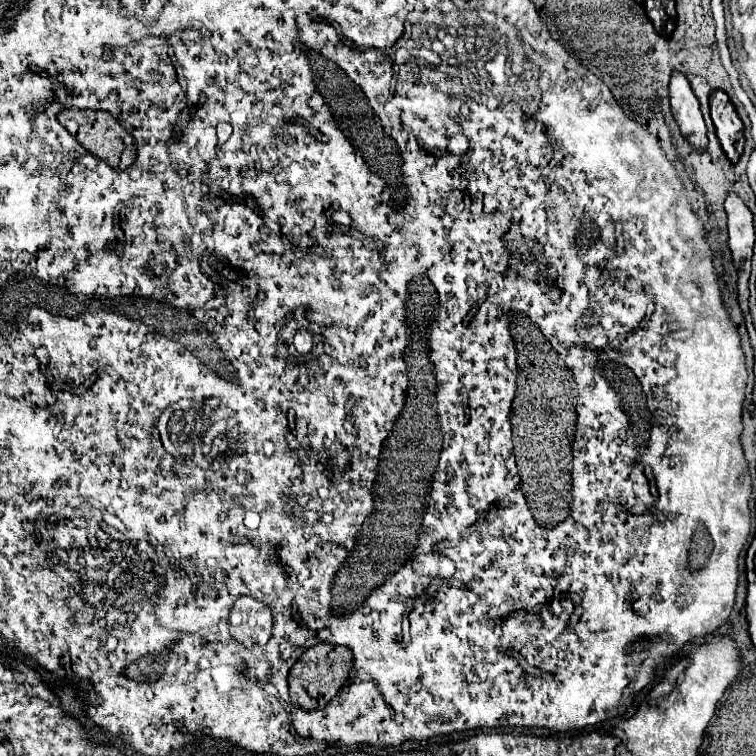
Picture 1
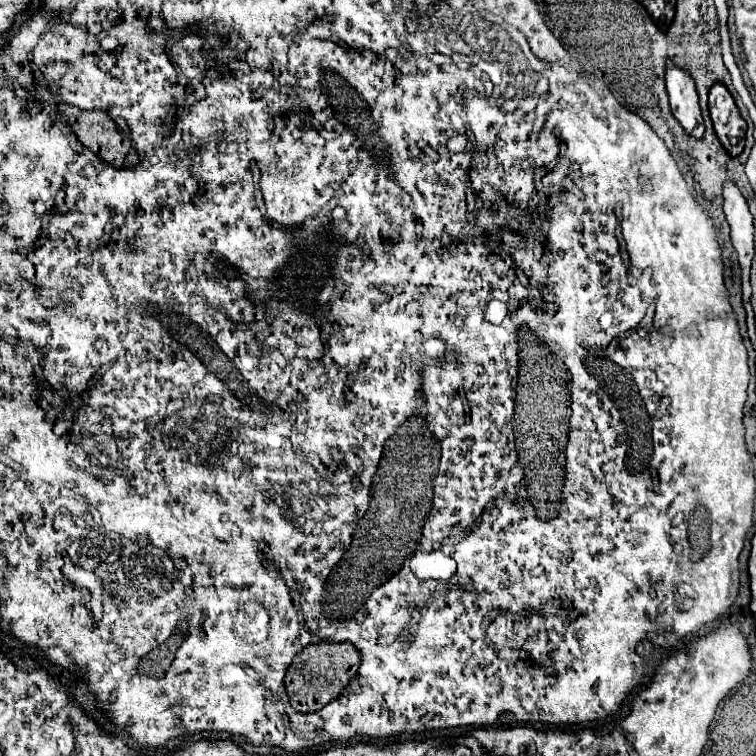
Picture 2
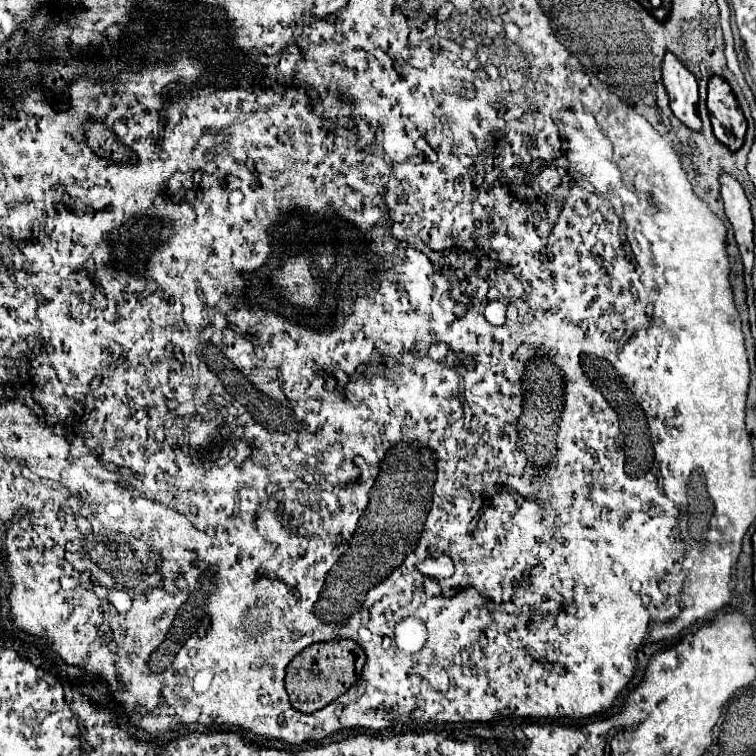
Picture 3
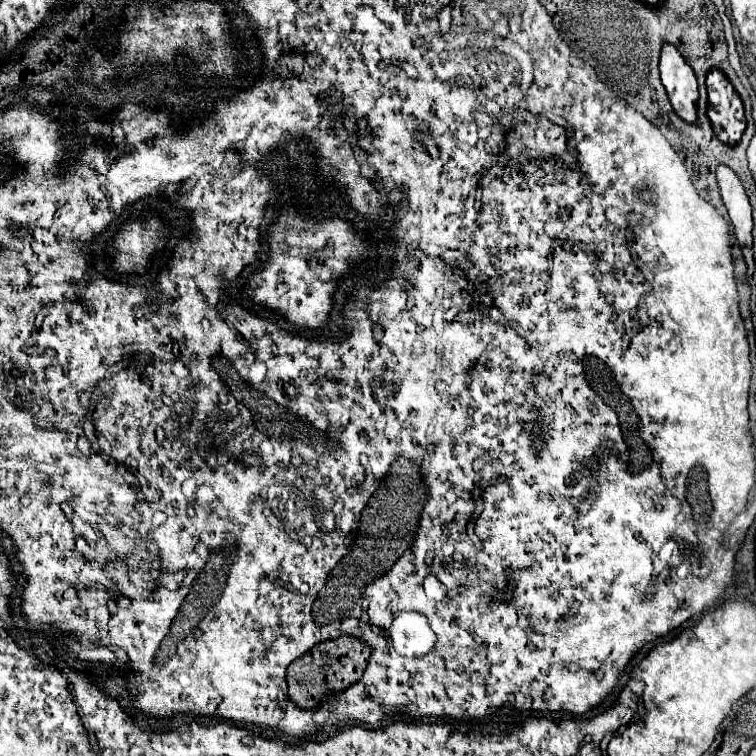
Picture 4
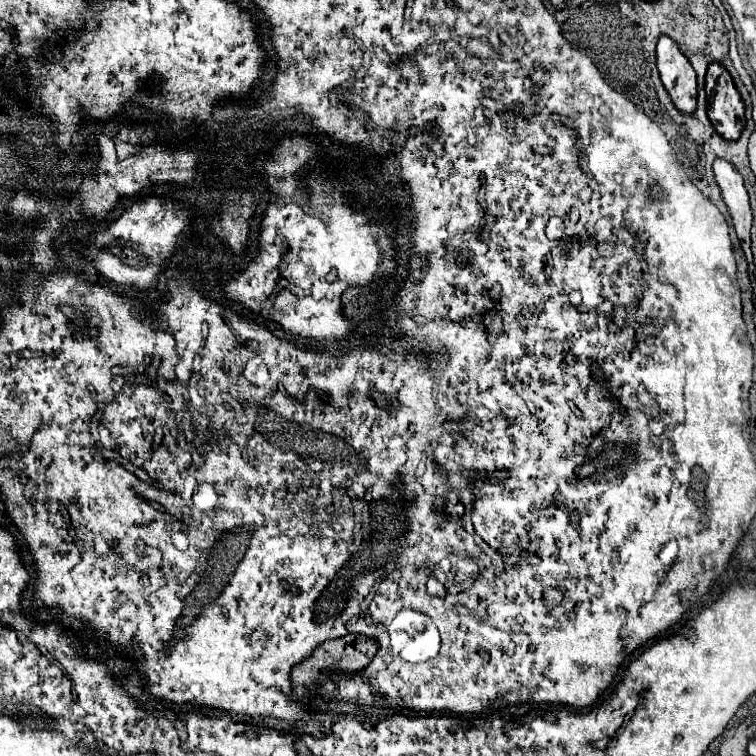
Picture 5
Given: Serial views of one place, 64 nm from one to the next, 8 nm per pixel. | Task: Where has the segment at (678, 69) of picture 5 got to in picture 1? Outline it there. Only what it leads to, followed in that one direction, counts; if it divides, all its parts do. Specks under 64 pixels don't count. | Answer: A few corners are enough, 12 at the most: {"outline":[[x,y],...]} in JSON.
{"outline":[[672,72],[672,114],[694,148],[708,144],[700,104],[682,72]]}

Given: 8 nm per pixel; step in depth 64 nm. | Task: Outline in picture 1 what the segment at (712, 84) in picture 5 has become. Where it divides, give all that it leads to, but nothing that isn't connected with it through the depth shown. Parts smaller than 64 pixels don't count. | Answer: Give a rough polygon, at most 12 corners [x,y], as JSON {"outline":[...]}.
{"outline":[[724,90],[710,96],[716,136],[730,162],[744,148],[744,124]]}

